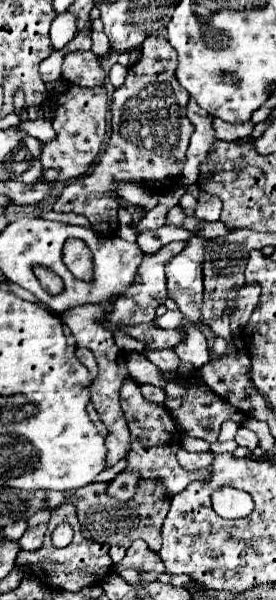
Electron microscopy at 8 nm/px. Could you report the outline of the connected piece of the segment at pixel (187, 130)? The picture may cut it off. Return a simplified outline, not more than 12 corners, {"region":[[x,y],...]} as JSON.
{"region":[[148,36],[112,94],[112,136],[54,204],[112,232],[120,182],[164,192],[194,126],[178,54]]}

